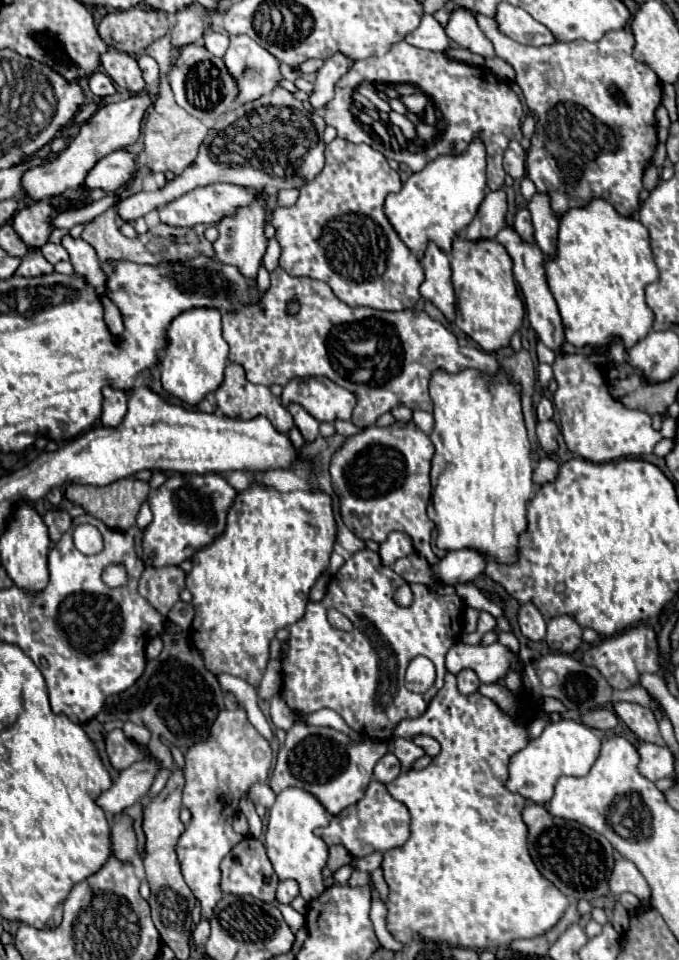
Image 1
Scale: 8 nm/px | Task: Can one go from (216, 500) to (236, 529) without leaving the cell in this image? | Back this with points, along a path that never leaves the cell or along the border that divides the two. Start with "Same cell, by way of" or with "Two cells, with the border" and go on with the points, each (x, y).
Two cells, with the border (191, 560), (192, 556), (199, 549), (210, 545), (215, 540), (215, 537), (218, 537), (219, 533), (225, 530), (227, 511), (233, 504), (238, 492)

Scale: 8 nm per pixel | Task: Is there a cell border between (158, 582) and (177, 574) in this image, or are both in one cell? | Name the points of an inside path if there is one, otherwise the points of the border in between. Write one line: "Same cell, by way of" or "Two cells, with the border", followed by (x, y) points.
Same cell, by way of (164, 578)

